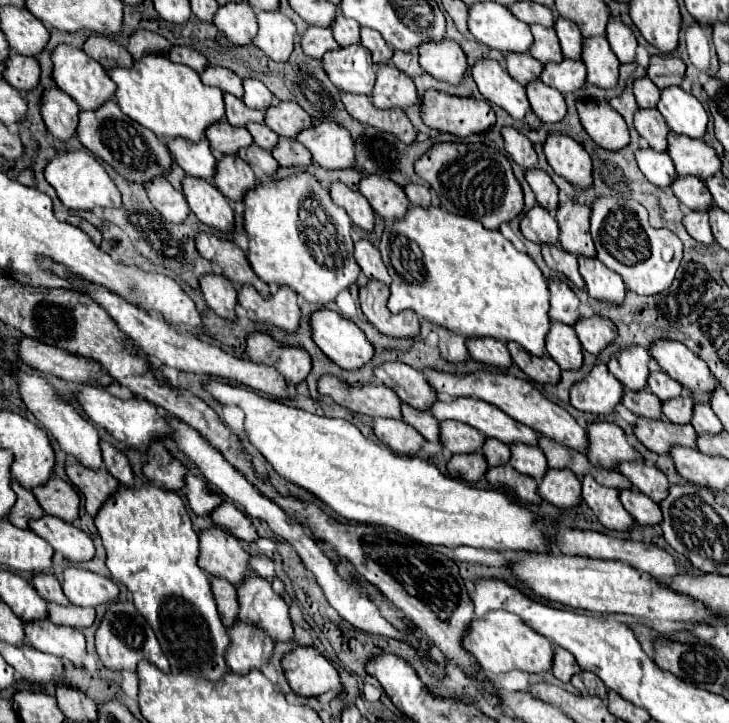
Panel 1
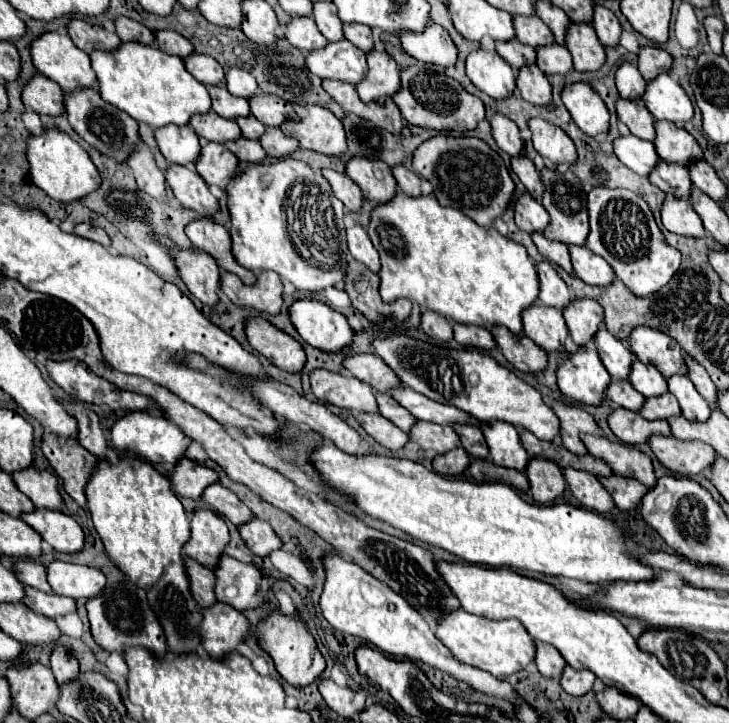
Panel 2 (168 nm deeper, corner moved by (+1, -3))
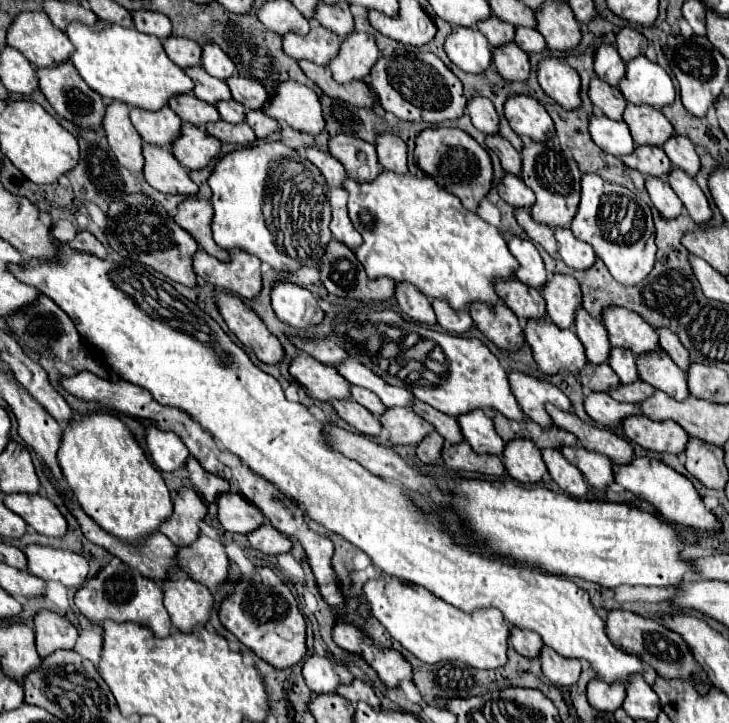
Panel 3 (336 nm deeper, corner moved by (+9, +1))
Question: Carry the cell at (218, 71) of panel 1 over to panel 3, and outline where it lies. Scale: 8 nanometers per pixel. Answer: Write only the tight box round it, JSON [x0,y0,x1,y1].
[162,35,202,69]

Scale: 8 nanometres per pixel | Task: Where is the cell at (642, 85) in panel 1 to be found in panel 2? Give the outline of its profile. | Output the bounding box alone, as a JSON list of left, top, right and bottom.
[616,63,648,99]

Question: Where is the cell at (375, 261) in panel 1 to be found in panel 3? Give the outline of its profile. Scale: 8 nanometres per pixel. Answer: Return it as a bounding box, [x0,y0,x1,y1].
[330,209,362,247]

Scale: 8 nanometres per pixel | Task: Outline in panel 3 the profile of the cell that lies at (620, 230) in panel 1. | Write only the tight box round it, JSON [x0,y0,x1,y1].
[570,173,656,285]

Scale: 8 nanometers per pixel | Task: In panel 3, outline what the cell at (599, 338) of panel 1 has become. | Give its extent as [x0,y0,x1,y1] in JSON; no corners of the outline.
[540,273,582,327]

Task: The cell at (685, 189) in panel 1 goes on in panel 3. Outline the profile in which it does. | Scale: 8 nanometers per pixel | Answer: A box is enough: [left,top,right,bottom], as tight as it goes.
[620,145,672,179]

